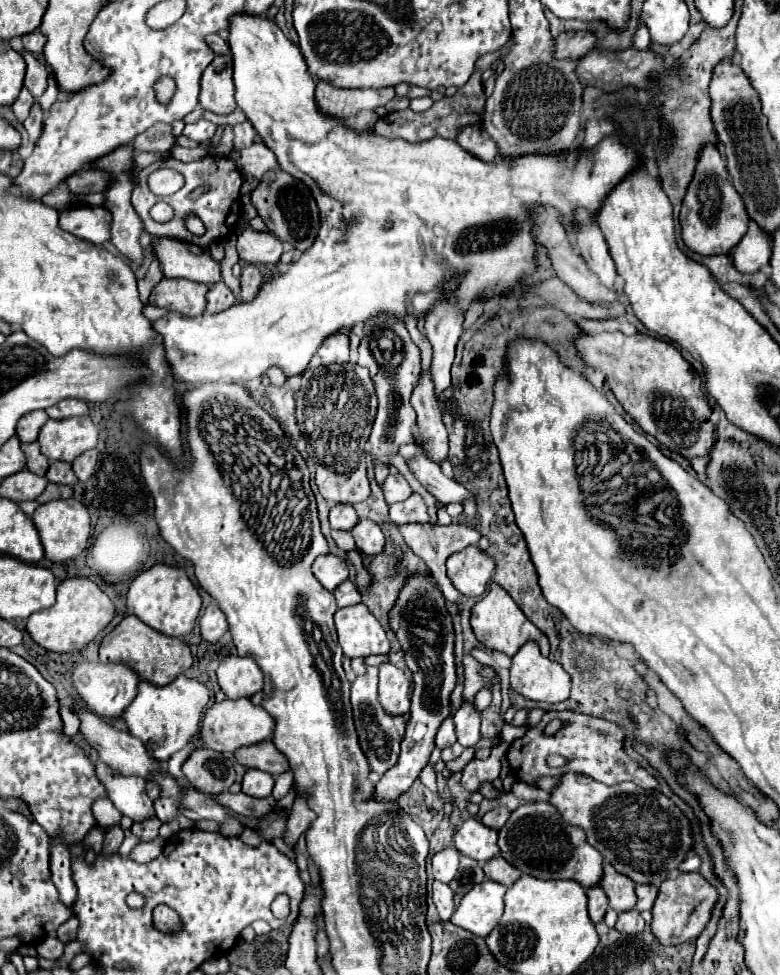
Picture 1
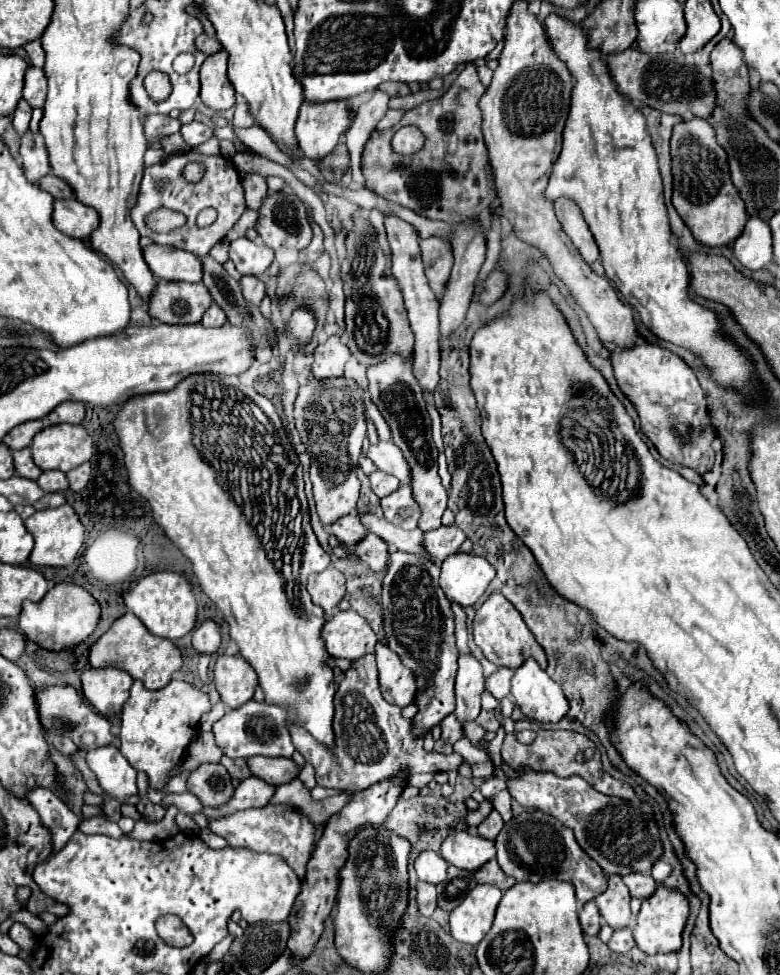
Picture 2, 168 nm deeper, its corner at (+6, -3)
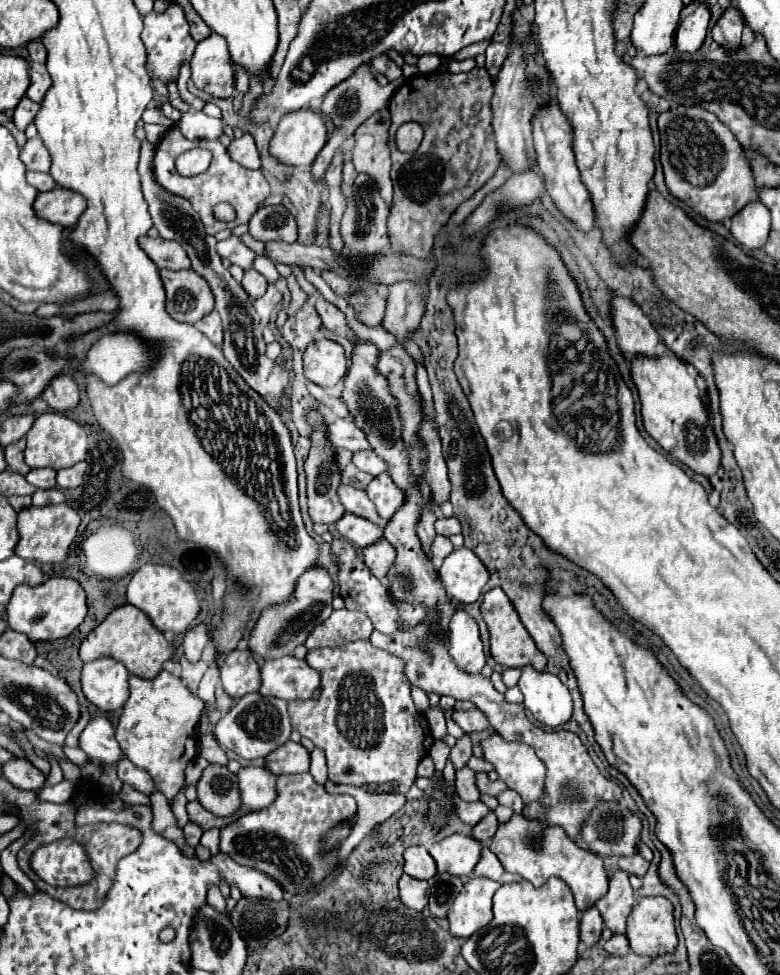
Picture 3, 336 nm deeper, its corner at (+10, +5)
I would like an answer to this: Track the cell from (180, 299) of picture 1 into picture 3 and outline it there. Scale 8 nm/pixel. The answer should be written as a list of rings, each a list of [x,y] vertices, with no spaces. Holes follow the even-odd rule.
[[[192,269],[184,271],[160,271],[166,289],[166,311],[172,319],[182,323],[196,323],[202,315],[214,309],[214,295],[198,273]]]

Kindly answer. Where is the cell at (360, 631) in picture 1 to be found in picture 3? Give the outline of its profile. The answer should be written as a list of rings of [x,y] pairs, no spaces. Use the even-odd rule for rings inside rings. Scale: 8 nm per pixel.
[[[338,609],[338,611],[332,611],[332,615],[322,625],[314,627],[314,631],[308,635],[304,645],[308,649],[316,649],[316,647],[344,643],[344,641],[368,639],[372,631],[374,627],[364,613]]]

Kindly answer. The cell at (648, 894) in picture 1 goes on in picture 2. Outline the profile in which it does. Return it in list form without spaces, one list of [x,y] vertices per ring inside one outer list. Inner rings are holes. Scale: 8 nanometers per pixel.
[[[630,873],[624,875],[624,883],[628,885],[632,897],[650,897],[656,891],[656,881],[652,879],[652,875]]]

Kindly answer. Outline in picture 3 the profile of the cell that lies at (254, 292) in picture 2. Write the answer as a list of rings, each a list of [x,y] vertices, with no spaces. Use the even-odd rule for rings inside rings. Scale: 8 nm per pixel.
[[[246,269],[244,271],[244,279],[242,279],[242,287],[246,289],[246,293],[256,299],[256,297],[262,297],[266,293],[266,287],[268,287],[268,281],[264,279],[264,275],[260,275],[256,269]]]

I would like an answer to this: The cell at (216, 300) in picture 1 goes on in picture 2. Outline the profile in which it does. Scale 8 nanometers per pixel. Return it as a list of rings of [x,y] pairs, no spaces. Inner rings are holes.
[[[212,303],[200,323],[202,323],[204,327],[220,327],[220,325],[226,323],[226,315],[224,315],[224,311],[222,311],[216,303]]]

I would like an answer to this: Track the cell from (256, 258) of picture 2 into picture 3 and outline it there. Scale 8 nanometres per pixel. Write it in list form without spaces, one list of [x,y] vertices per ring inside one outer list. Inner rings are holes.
[[[232,235],[232,237],[224,239],[224,241],[218,241],[216,251],[218,251],[222,257],[230,259],[234,265],[240,265],[242,269],[250,269],[252,263],[254,263],[254,259],[256,259],[256,253],[254,253],[252,249],[248,249],[248,247],[242,243],[242,239],[236,237],[236,235]]]

